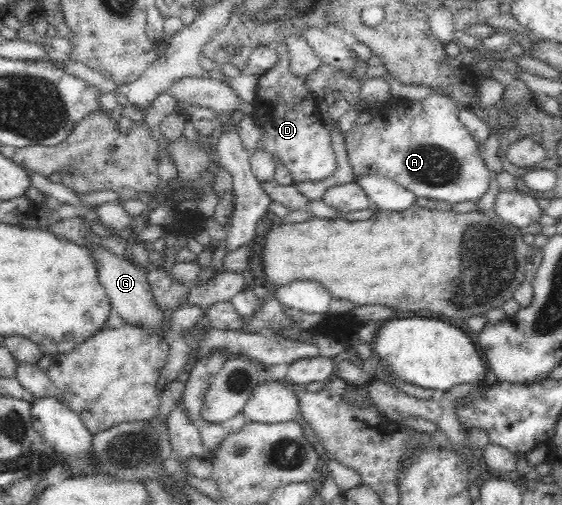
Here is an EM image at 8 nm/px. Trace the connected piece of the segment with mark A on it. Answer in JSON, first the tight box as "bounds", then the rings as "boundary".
{"bounds":[344,94,490,205],"boundary":[[[436,94],[430,95],[426,99],[420,101],[403,100],[392,96],[383,104],[368,108],[368,111],[370,111],[373,115],[372,123],[367,126],[362,126],[358,130],[351,128],[344,137],[348,160],[350,160],[352,170],[354,170],[354,179],[362,174],[378,173],[384,177],[389,177],[398,185],[401,185],[404,189],[411,191],[415,197],[425,197],[426,199],[433,199],[434,201],[445,201],[450,205],[454,205],[454,203],[462,203],[462,201],[484,201],[484,195],[488,193],[490,170],[486,167],[486,165],[484,165],[478,150],[476,149],[476,140],[468,133],[468,130],[464,127],[464,125],[460,123],[459,117],[457,116],[459,107],[460,105],[456,103],[456,100],[451,99],[447,95]]]}

